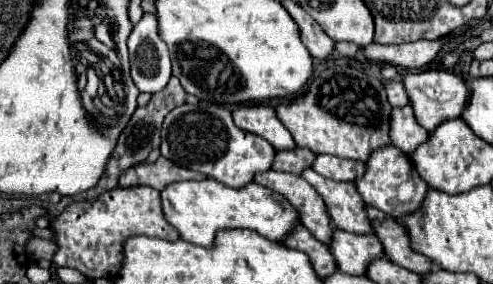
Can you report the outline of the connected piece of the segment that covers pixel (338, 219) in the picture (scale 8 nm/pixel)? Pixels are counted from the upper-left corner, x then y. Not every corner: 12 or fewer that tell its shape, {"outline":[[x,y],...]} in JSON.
{"outline":[[313,169],[301,177],[323,197],[335,227],[371,233],[353,183]]}

